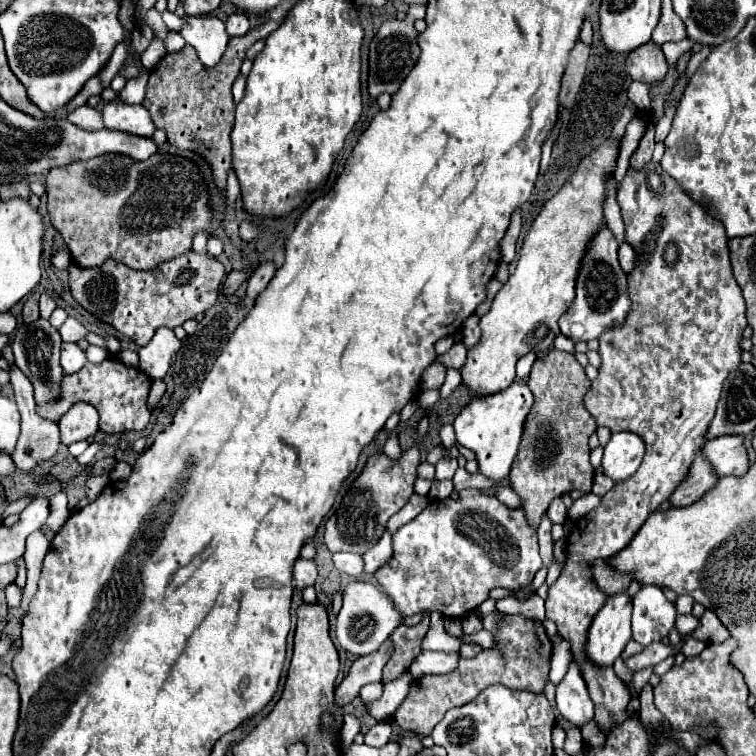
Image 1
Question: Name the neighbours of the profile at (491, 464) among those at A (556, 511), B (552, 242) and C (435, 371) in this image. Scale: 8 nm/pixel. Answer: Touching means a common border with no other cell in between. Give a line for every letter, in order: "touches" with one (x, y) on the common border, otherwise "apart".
A: apart
B: touches (495, 392)
C: apart

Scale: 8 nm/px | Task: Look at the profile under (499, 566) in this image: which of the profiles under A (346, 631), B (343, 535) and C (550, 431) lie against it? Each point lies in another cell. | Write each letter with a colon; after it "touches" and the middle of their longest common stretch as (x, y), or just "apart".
A: touches (390, 599)
B: touches (389, 560)
C: touches (527, 520)

